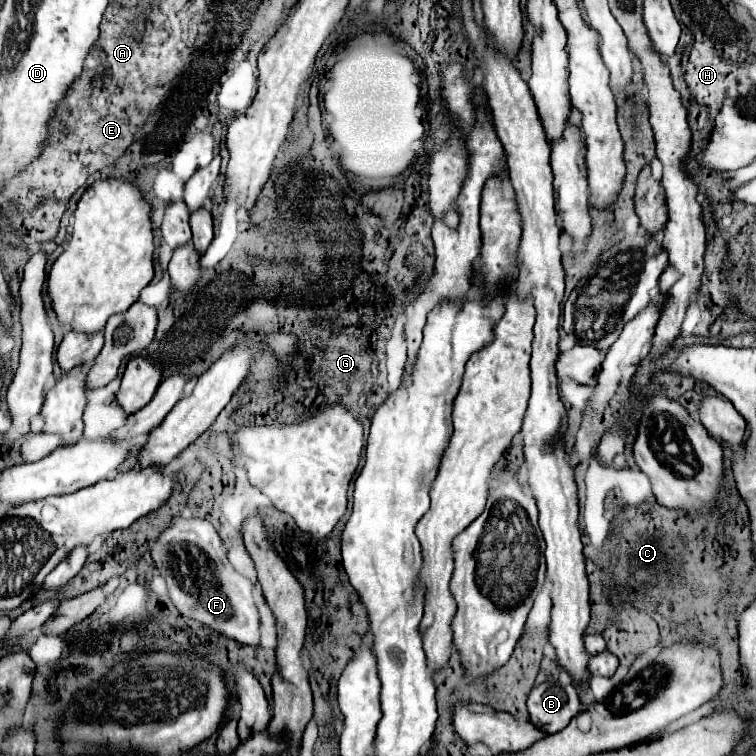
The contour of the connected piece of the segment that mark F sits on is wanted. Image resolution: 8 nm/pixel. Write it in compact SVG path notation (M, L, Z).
M175 516L151 546L151 556L167 580L169 596L177 610L241 644L259 644L259 612L253 600L253 584L231 566L211 522Z

